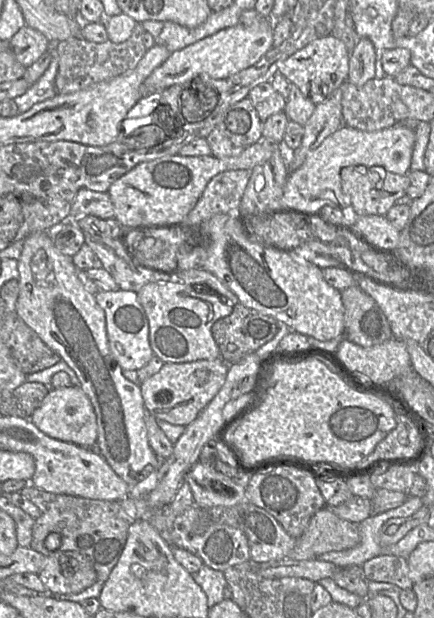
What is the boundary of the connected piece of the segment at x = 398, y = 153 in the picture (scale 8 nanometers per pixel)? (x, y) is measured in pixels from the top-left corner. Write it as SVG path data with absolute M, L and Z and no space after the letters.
M395 124L374 132L365 132L342 125L308 154L301 167L289 173L281 200L282 209L319 214L322 207L330 206L341 208L350 214L350 198L344 195L341 188L341 170L349 166L366 168L380 166L388 172L407 175L411 170L415 140L414 130L404 124Z

